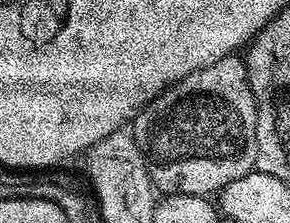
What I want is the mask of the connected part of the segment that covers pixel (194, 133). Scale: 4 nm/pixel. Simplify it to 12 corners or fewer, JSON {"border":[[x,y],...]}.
{"border":[[237,54],[132,120],[166,195],[255,170],[258,102]]}

